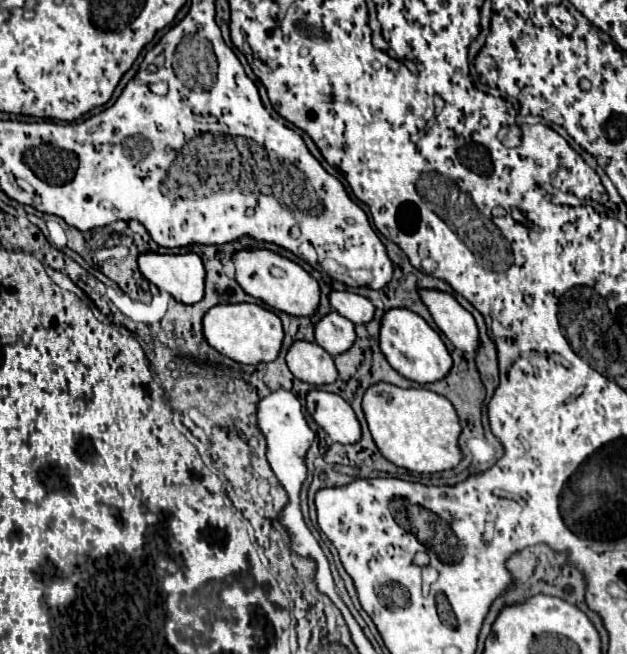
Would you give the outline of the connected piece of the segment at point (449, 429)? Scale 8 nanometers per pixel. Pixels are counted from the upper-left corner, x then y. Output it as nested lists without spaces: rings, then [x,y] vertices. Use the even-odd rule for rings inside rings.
[[[373,383],[365,391],[361,407],[375,445],[391,463],[417,473],[435,473],[453,469],[461,461],[457,447],[461,425],[453,405],[443,395],[429,389],[401,389],[391,383]]]

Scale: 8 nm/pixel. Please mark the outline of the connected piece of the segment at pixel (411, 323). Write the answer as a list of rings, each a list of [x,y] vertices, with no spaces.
[[[395,307],[383,313],[379,327],[379,349],[395,371],[415,383],[439,381],[449,373],[453,365],[451,355],[447,353],[447,347],[441,341],[439,333],[431,329],[423,317],[415,315],[413,311],[403,311],[403,307]]]

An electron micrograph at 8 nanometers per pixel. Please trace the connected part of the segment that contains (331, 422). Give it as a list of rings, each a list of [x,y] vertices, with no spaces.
[[[311,389],[305,395],[305,401],[309,415],[331,437],[331,441],[335,443],[359,441],[361,437],[359,421],[349,403],[345,403],[339,395],[321,389]]]

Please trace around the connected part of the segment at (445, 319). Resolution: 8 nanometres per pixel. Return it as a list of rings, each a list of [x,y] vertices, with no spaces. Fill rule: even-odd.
[[[423,291],[423,303],[435,321],[435,325],[445,333],[445,337],[461,351],[475,353],[479,345],[479,333],[475,319],[465,311],[457,299],[445,291]]]

